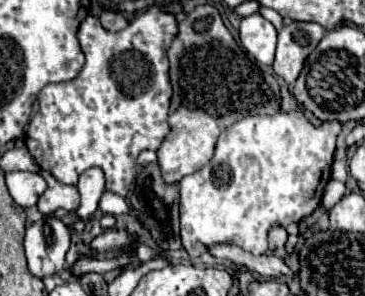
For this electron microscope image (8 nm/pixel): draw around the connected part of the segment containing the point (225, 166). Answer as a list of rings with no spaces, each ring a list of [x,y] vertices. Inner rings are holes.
[[[279,112],[275,116],[249,116],[249,118],[243,118],[243,120],[235,122],[233,126],[229,126],[221,134],[221,140],[217,140],[217,148],[215,148],[215,154],[213,154],[211,162],[207,162],[201,170],[185,176],[179,182],[179,190],[181,190],[181,206],[179,206],[179,212],[181,212],[181,242],[183,242],[183,248],[191,256],[199,256],[199,254],[207,252],[207,248],[211,244],[225,242],[225,244],[237,244],[237,246],[241,246],[243,250],[247,250],[247,252],[251,252],[255,256],[257,254],[265,254],[267,252],[267,230],[273,224],[289,226],[291,222],[299,222],[301,218],[309,216],[319,206],[319,202],[323,198],[323,188],[325,188],[325,184],[329,182],[329,176],[331,176],[335,140],[337,140],[337,134],[341,132],[341,128],[343,128],[343,122],[319,122],[319,126],[315,126],[303,112]]]

